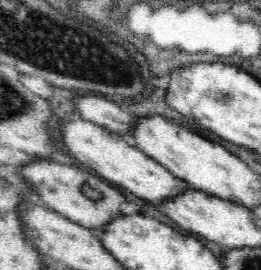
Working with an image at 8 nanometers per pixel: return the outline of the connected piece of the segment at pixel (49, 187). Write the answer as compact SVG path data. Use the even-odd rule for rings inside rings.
M42 159L40 162L28 163L25 171L17 171L17 173L25 175L25 179L29 179L29 183L33 183L40 201L43 201L47 208L55 210L83 227L101 229L103 225L107 226L109 222L121 215L119 205L125 201L125 197L121 193L117 193L117 189L107 185L106 180L97 179L97 176L81 170L69 160L53 162L53 160ZM83 187L97 189L103 197L98 200L90 199L83 193Z

